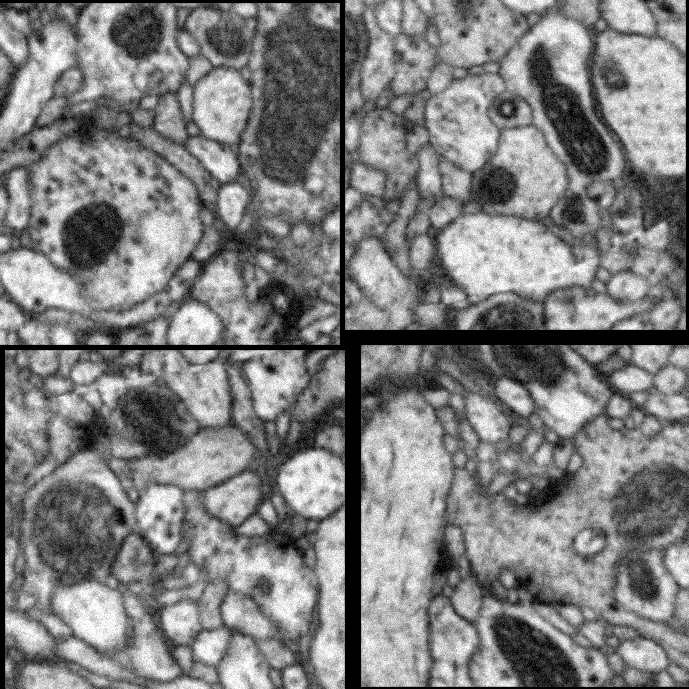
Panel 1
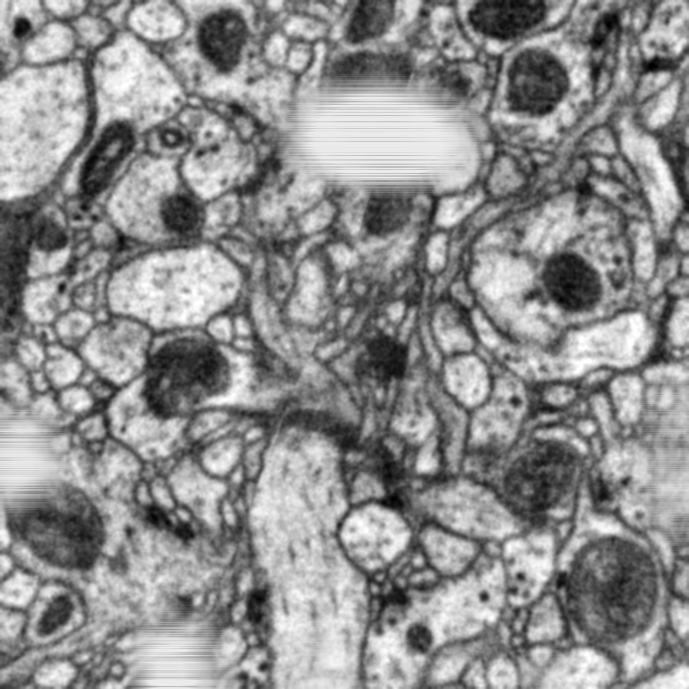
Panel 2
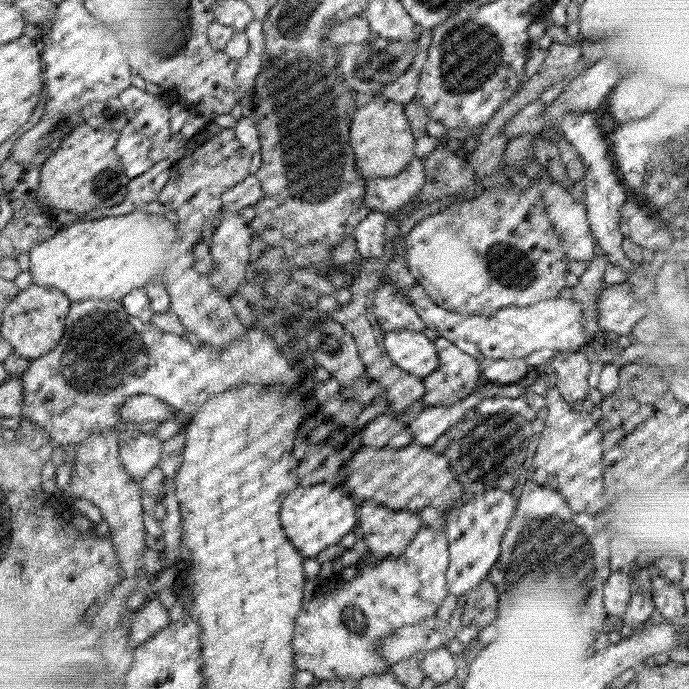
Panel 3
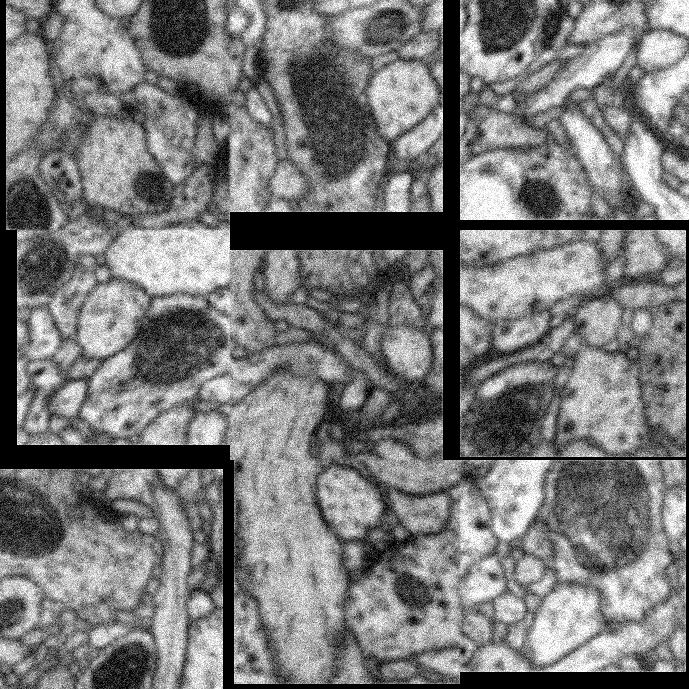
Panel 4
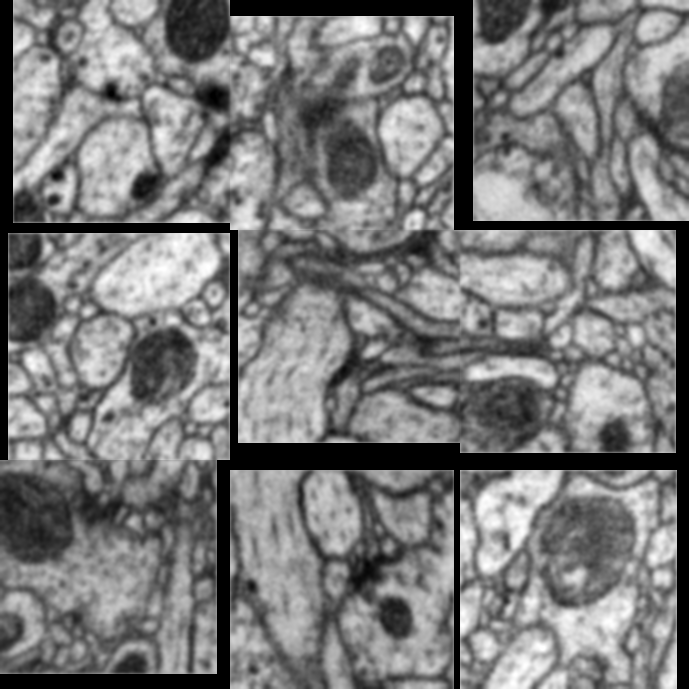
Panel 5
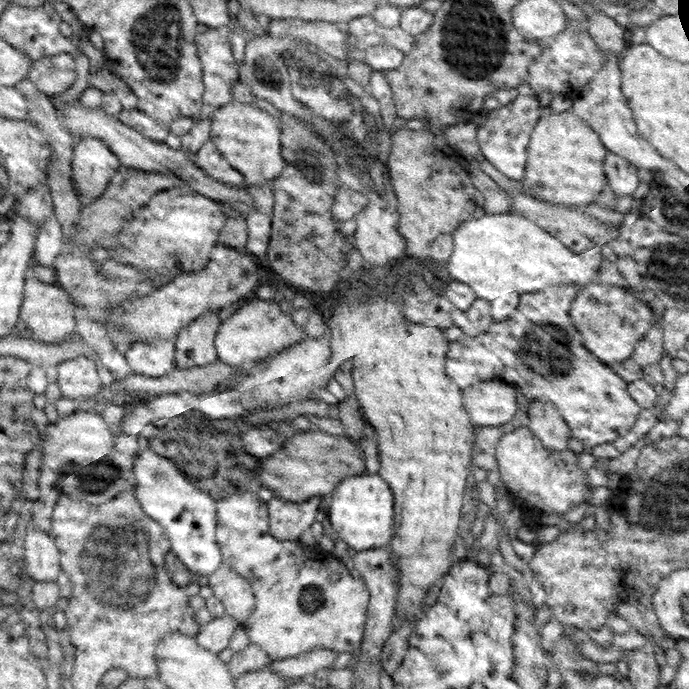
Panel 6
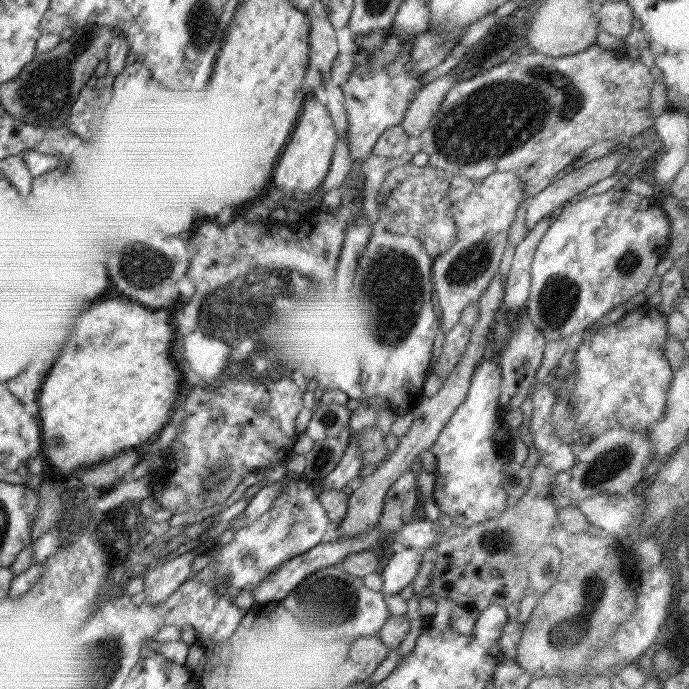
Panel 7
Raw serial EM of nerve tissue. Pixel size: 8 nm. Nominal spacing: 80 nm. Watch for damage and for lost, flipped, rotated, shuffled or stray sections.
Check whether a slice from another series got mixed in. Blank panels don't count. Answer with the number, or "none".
7

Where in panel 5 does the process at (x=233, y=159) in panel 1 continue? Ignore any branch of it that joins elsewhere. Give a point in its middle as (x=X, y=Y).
(x=445, y=153)

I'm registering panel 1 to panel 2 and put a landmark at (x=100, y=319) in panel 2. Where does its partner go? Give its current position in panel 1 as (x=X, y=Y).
(x=598, y=283)

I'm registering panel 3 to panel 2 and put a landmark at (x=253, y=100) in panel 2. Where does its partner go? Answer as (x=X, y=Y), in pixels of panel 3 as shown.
(x=192, y=84)

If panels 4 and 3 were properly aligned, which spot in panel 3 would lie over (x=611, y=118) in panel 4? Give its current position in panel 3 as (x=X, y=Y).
(x=576, y=173)

